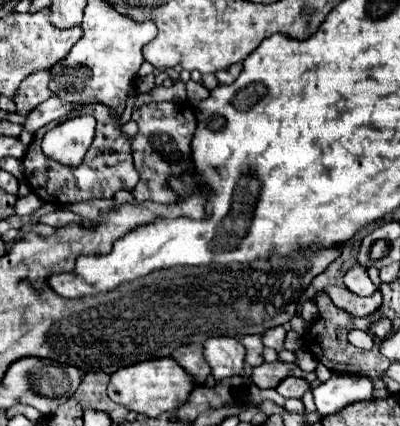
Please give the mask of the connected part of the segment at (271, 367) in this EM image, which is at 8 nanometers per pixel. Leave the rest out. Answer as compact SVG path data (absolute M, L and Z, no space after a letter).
M274 361L274 363L262 363L254 367L252 381L262 387L262 389L274 389L282 379L286 377L304 377L308 381L314 379L314 373L304 373L296 363L284 363L284 361Z

